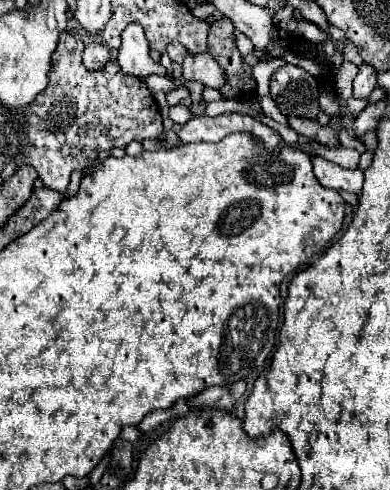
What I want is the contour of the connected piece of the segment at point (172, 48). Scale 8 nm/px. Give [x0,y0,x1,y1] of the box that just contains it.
[167,43,187,63]

